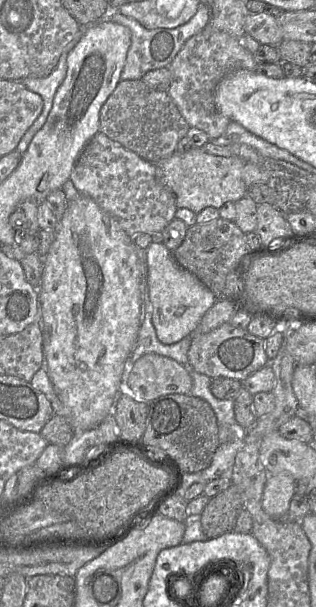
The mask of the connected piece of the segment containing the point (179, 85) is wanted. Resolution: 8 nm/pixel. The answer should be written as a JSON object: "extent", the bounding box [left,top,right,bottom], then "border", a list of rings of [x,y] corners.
{"extent":[168,23,258,140],"border":[[[209,23],[198,34],[185,42],[168,67],[172,82],[170,97],[190,125],[206,132],[211,140],[221,136],[231,120],[224,116],[215,102],[215,91],[221,79],[237,69],[255,70],[258,63],[254,55],[243,45],[242,40]]]}

